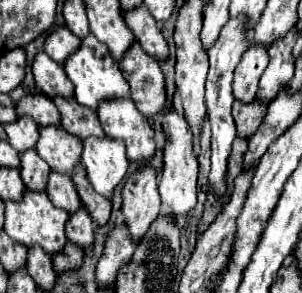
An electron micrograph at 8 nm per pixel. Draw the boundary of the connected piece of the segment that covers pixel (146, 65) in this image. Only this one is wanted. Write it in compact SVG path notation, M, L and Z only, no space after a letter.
M134 42L120 58L120 70L130 84L130 98L144 116L154 116L164 108L166 90L164 76L154 58L150 58L138 42Z

